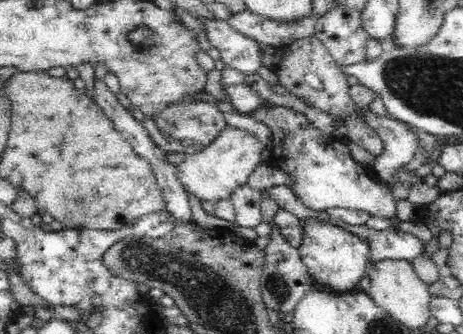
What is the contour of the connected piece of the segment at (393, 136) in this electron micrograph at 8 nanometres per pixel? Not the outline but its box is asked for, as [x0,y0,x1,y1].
[360,106,424,191]

